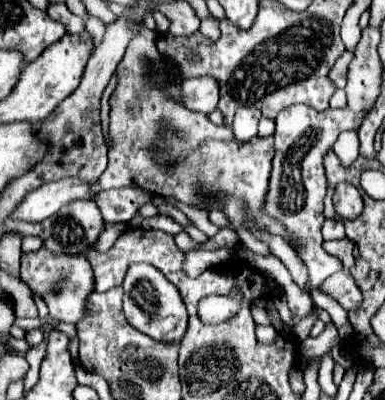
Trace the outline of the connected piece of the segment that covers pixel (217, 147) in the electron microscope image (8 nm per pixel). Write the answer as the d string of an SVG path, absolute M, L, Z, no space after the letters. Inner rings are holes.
M143 26L139 38L131 42L123 60L117 66L117 88L109 98L109 136L113 146L109 150L109 166L99 178L99 188L123 188L131 186L133 182L155 196L175 198L183 204L191 204L195 202L195 198L223 198L223 212L231 218L233 230L237 230L239 226L247 228L245 208L249 208L251 214L255 214L255 220L265 230L289 240L287 234L283 234L283 226L279 226L279 222L267 218L261 212L263 194L267 192L271 172L273 136L255 136L249 142L237 142L231 126L217 126L205 114L197 114L187 108L175 106L175 102L169 100L167 93L157 88L156 82L147 82L144 79L142 62L155 65L161 59L160 54L157 54L156 39L156 33ZM135 98L141 98L139 106L135 106L135 110L129 110ZM159 118L167 118L167 122L171 122L171 126L167 126L167 142L153 142ZM151 146L159 146L161 150L165 148L167 152L163 152L163 158L175 162L179 160L181 166L175 166L175 172L159 168L159 160L151 158Z

